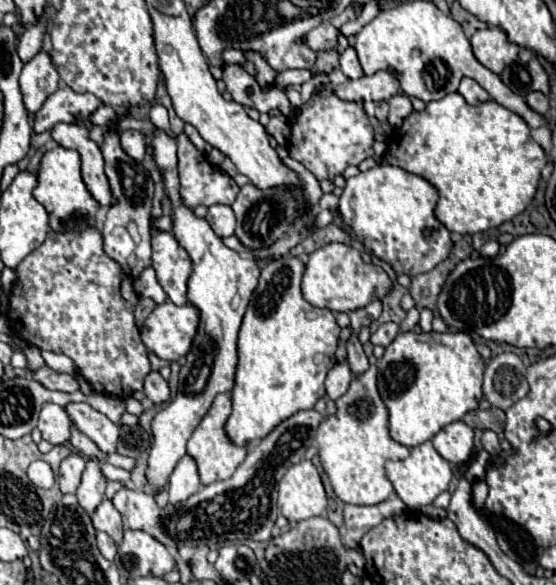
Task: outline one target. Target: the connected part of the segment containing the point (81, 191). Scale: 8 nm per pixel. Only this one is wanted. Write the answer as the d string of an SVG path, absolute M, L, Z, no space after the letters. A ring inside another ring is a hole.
M57 145L43 155L37 171L37 187L33 189L33 197L45 207L53 231L81 231L83 227L95 227L95 213L99 211L99 203L91 199L81 179L77 151Z

